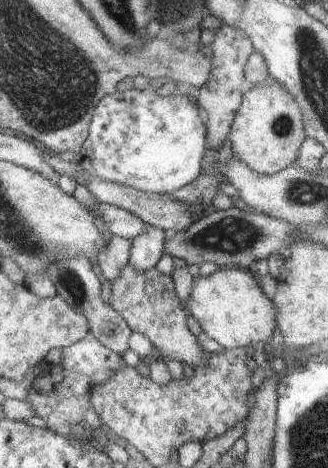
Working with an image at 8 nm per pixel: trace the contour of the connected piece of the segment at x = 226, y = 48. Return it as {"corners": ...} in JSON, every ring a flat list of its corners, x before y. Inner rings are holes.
{"corners":[[222,25,220,30,215,32,211,48,214,55,211,60,211,71,206,84,198,90,197,103,204,110,203,117,207,128,206,147,218,151,229,135,234,117,240,108,244,90,247,88,245,62,255,48,246,33,228,25]]}

